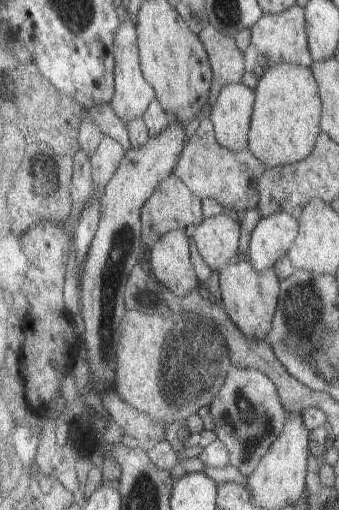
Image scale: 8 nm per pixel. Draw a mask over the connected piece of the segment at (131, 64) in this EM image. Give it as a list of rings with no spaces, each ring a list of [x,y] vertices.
[[[130,17],[118,31],[115,54],[118,59],[119,70],[116,75],[117,95],[112,104],[124,122],[129,125],[136,119],[144,118],[151,109],[153,102],[156,102],[159,97],[156,87],[149,83],[144,74],[142,51],[140,50],[140,31],[138,24],[131,21]]]

